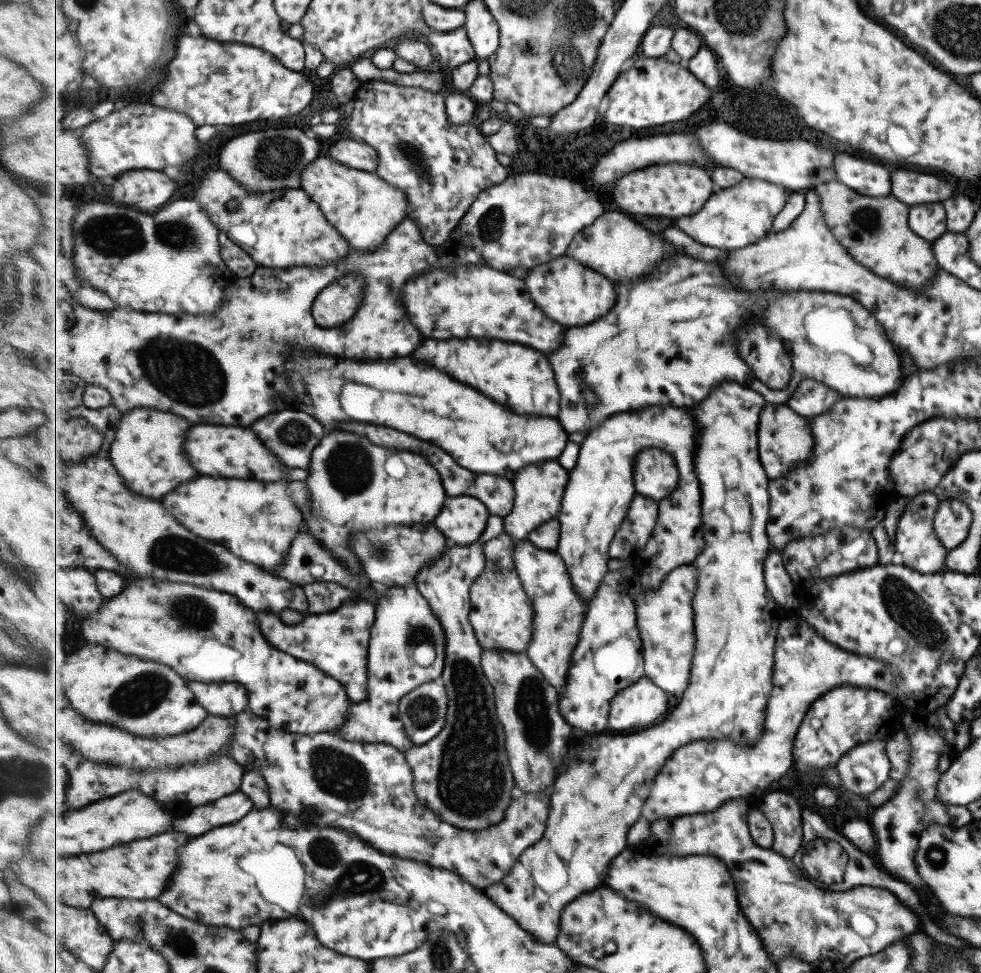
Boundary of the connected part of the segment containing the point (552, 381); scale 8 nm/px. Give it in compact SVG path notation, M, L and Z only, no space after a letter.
M465 338L465 340L427 340L421 350L413 354L419 360L433 362L433 366L441 366L441 370L461 378L461 382L477 386L477 390L497 398L497 402L505 402L509 398L509 406L513 410L521 410L521 414L547 414L557 416L561 410L560 386L557 386L555 372L545 354L521 346L509 344L505 340L491 338Z

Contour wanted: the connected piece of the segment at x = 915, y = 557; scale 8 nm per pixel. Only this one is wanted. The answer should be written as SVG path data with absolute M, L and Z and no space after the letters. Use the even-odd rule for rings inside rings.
M931 492L907 498L909 503L905 506L901 518L897 520L893 538L894 550L899 552L903 561L901 565L913 569L919 574L946 572L944 561L947 550L937 540L932 525L933 515L939 504L937 498Z

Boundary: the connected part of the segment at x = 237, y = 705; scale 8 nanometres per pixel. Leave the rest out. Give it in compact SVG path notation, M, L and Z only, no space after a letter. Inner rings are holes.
M189 682L198 701L210 714L229 717L249 709L250 696L239 682Z

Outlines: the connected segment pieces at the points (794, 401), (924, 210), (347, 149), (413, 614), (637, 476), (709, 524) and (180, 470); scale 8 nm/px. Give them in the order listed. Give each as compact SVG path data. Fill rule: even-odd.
M807 379L799 384L799 388L787 405L800 415L811 419L813 416L829 410L831 404L837 402L840 398L843 398L843 396L839 396L839 393L825 387L823 383Z
M941 204L909 206L909 230L926 241L935 240L945 232L945 212Z
M355 138L343 139L343 142L335 144L331 150L331 157L337 158L339 162L345 162L347 166L357 166L359 170L376 172L379 168L379 155L377 149L370 144Z
M416 584L384 588L384 593L376 601L377 618L368 652L369 698L363 703L352 702L347 724L331 733L350 741L389 743L405 752L415 742L399 717L400 701L418 686L441 679L447 660L447 633Z
M647 450L637 457L633 467L635 494L657 502L665 501L680 486L675 458L663 450Z
M723 382L723 384L717 384L713 388L712 394L709 394L709 398L705 402L701 402L697 408L695 408L695 418L699 420L697 426L701 426L701 438L705 438L705 442L701 444L701 452L697 452L697 468L695 472L699 476L701 481L701 487L703 492L703 529L705 529L705 541L707 541L707 546L705 550L700 554L700 558L696 560L694 566L699 570L699 586L697 586L697 592L695 592L695 598L693 598L693 608L695 608L695 622L696 622L696 635L697 635L697 648L695 654L693 654L693 670L691 674L691 684L685 695L681 698L681 702L672 710L671 713L667 714L665 720L661 720L655 726L651 726L649 730L645 732L639 732L639 734L611 734L611 732L606 732L602 734L590 734L585 736L585 738L575 742L569 752L569 766L567 770L561 774L561 777L557 778L553 789L550 792L551 795L551 810L548 818L547 830L545 836L533 844L533 846L524 850L523 855L519 857L519 862L515 863L513 869L509 871L509 874L503 878L501 884L493 885L492 887L487 887L484 891L489 898L492 898L492 902L498 904L501 910L509 917L512 917L517 923L519 923L528 934L533 936L536 942L542 944L555 944L561 933L561 918L563 918L564 911L566 907L571 905L574 901L577 901L579 897L583 895L583 892L588 893L589 890L595 890L599 884L603 884L607 880L607 874L609 872L609 864L627 848L627 836L629 836L629 830L633 824L637 824L637 818L642 815L643 808L647 799L649 799L649 791L651 791L651 785L655 781L655 775L661 772L663 765L669 761L669 757L673 755L673 751L691 744L697 740L708 740L709 738L717 738L717 740L725 740L725 738L731 738L736 742L741 742L743 746L755 746L759 736L763 734L765 730L765 720L767 720L767 710L770 704L770 697L773 692L773 678L775 673L775 658L776 658L776 642L777 633L779 630L780 620L776 618L778 603L771 596L770 590L766 584L765 576L765 560L772 549L771 538L769 538L768 524L772 515L770 514L770 478L768 471L765 470L764 464L760 458L760 436L757 436L757 428L760 428L760 418L761 410L765 408L767 402L765 397L761 392L753 390L753 388L748 385L740 384L739 382ZM729 494L735 494L735 496L743 496L746 502L735 502L737 510L745 510L749 508L751 510L749 514L753 516L753 522L747 530L737 530L735 528L735 522L729 514Z
M150 408L131 409L122 415L121 425L117 427L112 462L121 477L125 474L125 480L133 486L133 490L151 498L161 498L177 490L181 484L199 478L199 472L191 466L185 452L191 426L193 424L189 420L171 412Z

